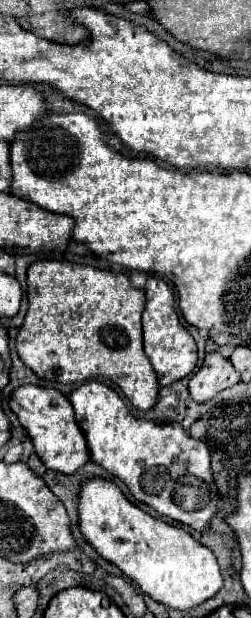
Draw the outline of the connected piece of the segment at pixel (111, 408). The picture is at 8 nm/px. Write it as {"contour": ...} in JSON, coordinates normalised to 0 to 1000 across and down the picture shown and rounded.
{"contour":[[[351,615],[351,618],[319,621],[303,631],[287,631],[279,650],[303,667],[303,683],[343,706],[359,738],[382,751],[398,751],[438,767],[478,773],[518,790],[526,803],[550,812],[590,816],[629,832],[669,835],[717,848],[741,848],[789,861],[829,854],[845,832],[869,825],[876,803],[869,803],[869,793],[861,793],[861,783],[853,783],[845,764],[837,764],[837,731],[805,712],[773,712],[701,683],[645,686],[645,683],[614,683],[614,680],[542,676],[502,660],[478,638],[390,615]]]}

